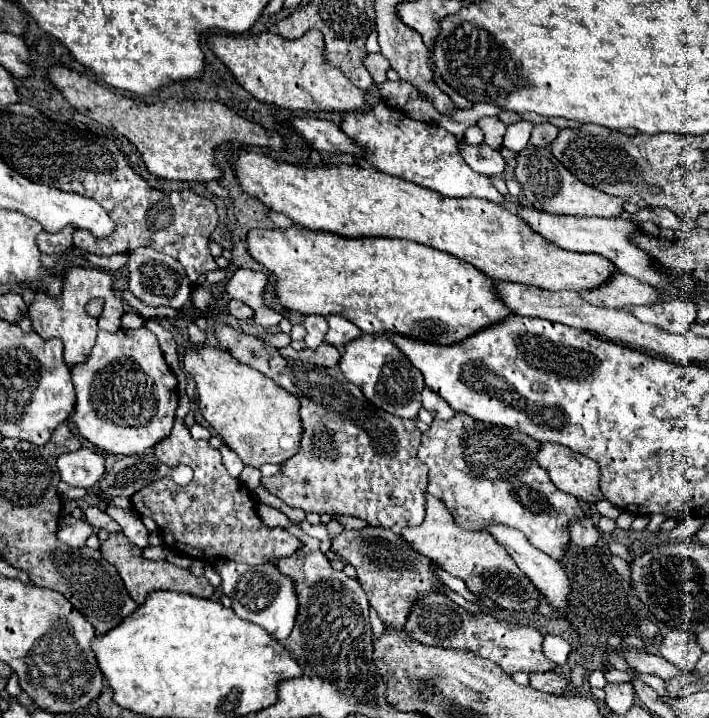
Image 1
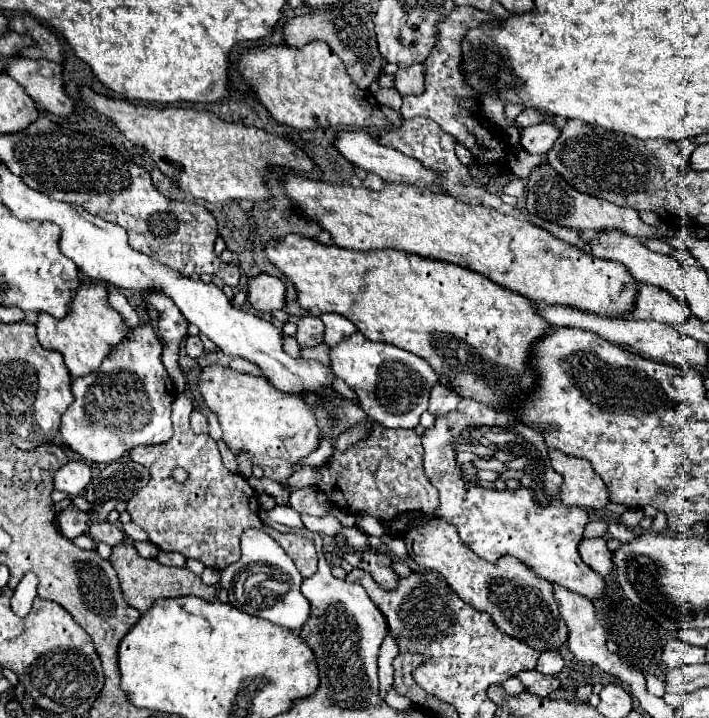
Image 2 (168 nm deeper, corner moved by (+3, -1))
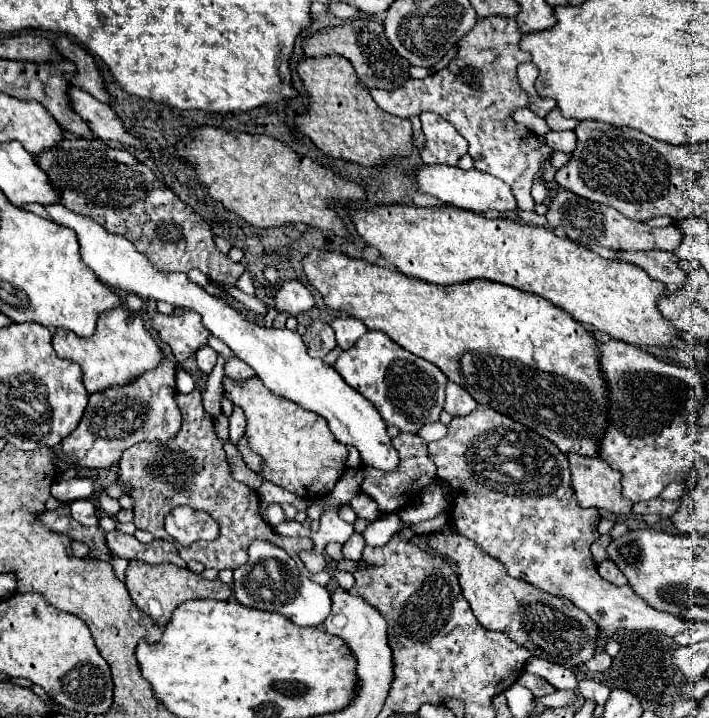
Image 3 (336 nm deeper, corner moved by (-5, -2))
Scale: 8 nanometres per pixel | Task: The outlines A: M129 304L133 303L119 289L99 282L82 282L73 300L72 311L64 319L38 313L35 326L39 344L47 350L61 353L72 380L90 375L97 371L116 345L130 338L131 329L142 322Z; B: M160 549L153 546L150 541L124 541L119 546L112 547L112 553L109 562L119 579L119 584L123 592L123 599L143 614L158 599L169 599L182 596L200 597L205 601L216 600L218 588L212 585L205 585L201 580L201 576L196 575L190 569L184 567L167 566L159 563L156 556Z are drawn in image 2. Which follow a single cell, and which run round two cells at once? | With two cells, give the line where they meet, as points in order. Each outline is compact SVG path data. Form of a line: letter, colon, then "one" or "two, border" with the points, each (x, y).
A: two, border (110, 288), (107, 291), (108, 303), (131, 328)
B: two, border (131, 541), (132, 546), (141, 556), (155, 558)

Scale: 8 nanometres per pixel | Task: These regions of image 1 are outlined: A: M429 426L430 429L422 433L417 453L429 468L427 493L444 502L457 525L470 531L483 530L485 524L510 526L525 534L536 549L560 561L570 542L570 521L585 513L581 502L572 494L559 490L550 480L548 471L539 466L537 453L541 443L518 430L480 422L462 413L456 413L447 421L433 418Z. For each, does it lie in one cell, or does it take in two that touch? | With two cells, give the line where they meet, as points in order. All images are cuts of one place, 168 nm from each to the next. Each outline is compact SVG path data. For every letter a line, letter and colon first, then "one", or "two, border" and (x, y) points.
A: one

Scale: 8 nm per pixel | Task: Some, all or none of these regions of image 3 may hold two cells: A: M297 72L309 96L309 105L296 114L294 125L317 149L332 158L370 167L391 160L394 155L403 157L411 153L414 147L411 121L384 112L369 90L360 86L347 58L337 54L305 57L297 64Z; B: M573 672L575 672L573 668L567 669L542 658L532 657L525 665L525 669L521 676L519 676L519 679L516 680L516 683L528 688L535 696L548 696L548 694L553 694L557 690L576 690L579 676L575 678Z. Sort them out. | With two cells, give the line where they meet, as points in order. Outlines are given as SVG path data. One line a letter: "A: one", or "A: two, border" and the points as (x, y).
A: one
B: two, border (524, 671), (529, 671), (543, 677), (557, 689)

